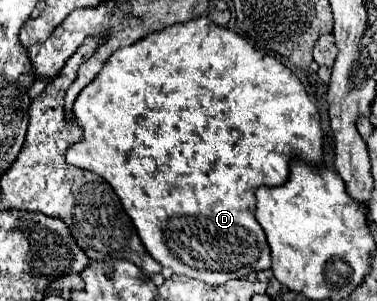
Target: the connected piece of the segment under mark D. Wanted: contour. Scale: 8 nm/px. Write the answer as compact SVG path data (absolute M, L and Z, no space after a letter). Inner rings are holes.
M200 16L200 18L188 20L188 22L168 26L166 30L148 34L146 38L114 52L106 60L102 72L78 94L78 98L74 102L74 122L84 132L78 142L68 146L66 162L72 166L90 170L94 174L100 174L114 188L126 214L130 216L132 224L136 226L136 232L138 232L144 248L158 264L172 268L176 274L184 274L188 278L196 278L196 280L208 282L208 284L224 284L232 278L254 280L256 272L270 268L270 248L268 248L264 230L254 216L256 188L262 184L264 186L284 184L290 176L288 170L290 170L290 162L294 158L298 158L306 164L312 164L312 166L322 166L322 162L324 162L324 150L322 150L324 140L322 140L322 130L320 130L320 114L318 114L318 108L310 102L302 82L274 56L268 56L262 50L252 48L236 32L214 24L208 16Z

